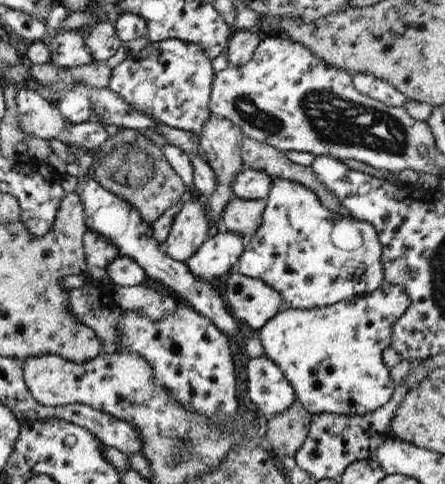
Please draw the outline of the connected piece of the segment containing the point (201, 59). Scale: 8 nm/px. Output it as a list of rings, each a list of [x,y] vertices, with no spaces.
[[[179,39],[150,42],[140,53],[128,57],[112,69],[107,88],[119,94],[132,109],[150,115],[158,123],[176,127],[199,137],[203,124],[210,116],[208,103],[214,80],[211,61],[212,59],[195,43],[187,43]]]

